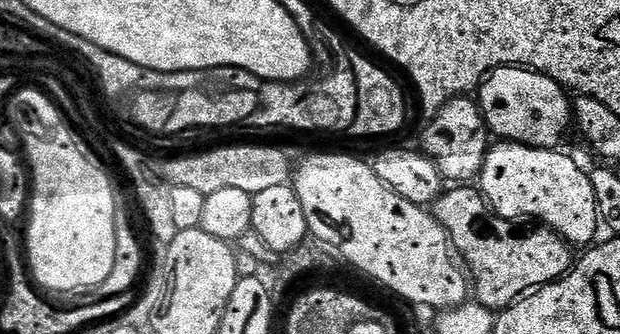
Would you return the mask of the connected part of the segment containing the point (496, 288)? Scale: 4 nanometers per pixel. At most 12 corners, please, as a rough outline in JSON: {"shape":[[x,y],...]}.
{"shape":[[452,187],[437,223],[474,301],[503,311],[571,273],[573,246]]}

